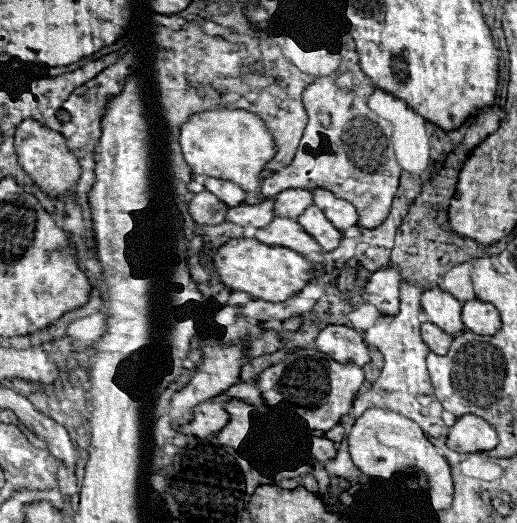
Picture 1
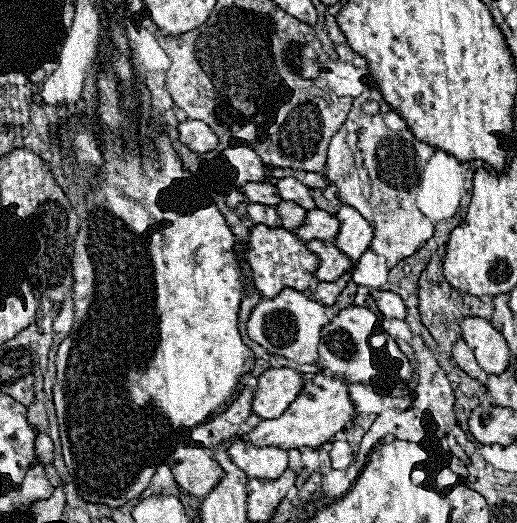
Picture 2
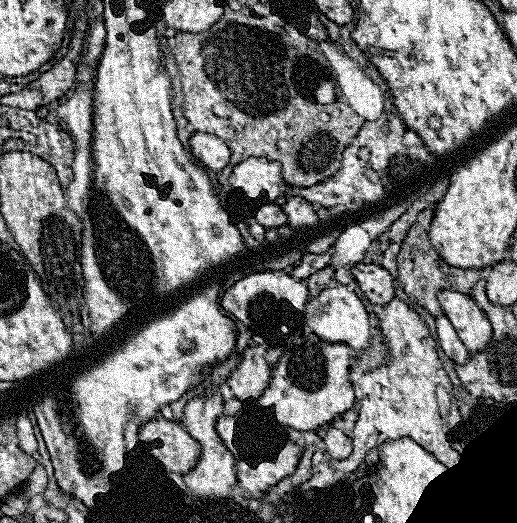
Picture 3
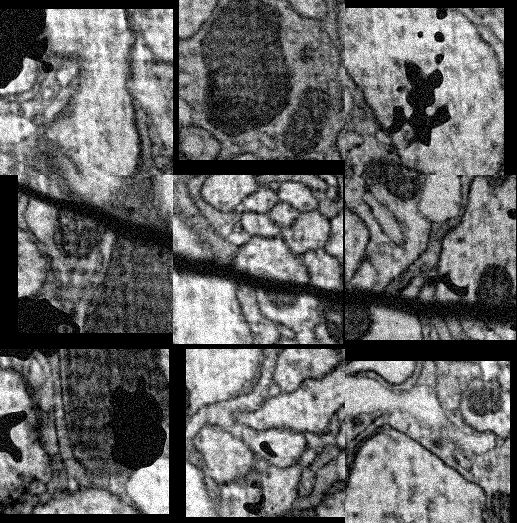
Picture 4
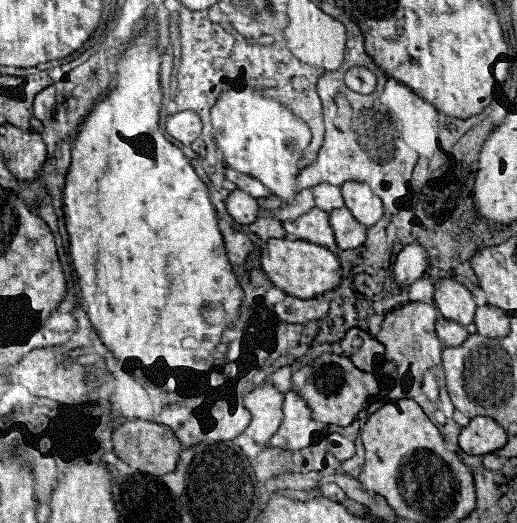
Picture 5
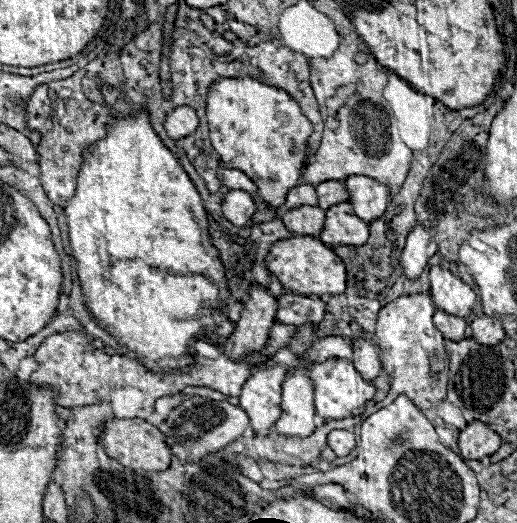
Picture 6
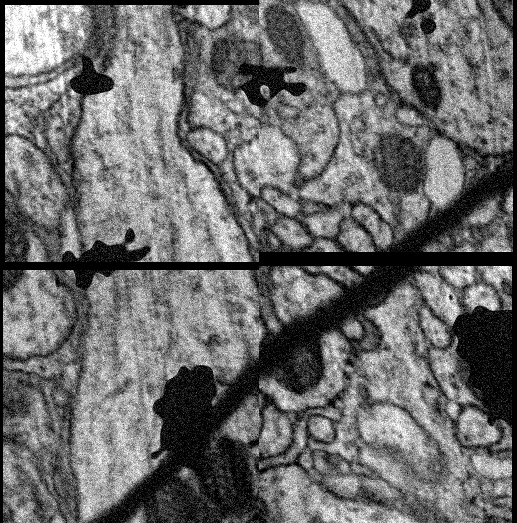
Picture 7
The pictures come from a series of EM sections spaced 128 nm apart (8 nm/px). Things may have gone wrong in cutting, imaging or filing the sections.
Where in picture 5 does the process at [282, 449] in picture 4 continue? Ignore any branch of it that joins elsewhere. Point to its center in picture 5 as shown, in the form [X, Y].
[266, 404]

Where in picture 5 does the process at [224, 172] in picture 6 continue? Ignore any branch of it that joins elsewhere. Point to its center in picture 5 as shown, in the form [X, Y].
[246, 183]

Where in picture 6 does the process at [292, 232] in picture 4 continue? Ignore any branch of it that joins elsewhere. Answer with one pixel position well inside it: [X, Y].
[342, 228]

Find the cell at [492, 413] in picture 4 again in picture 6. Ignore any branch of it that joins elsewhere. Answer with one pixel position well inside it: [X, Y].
[476, 442]

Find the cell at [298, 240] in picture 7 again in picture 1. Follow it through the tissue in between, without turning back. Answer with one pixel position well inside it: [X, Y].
[257, 216]

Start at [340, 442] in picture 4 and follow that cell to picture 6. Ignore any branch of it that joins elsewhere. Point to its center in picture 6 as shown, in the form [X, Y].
[342, 442]

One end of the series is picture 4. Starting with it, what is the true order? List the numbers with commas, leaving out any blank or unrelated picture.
4, 2, 3, 7, 1, 5, 6

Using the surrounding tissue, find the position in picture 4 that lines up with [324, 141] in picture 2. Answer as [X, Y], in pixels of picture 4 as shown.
[330, 132]

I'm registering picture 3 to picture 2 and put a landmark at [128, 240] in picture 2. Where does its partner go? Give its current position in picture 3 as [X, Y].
[145, 265]

